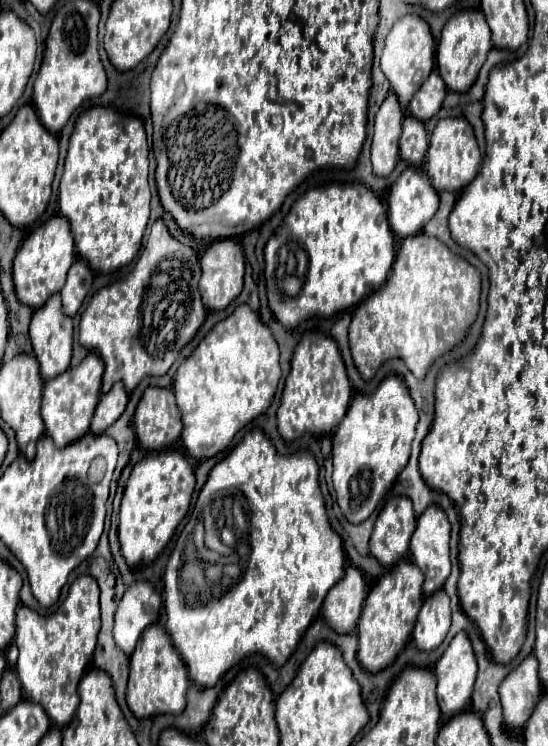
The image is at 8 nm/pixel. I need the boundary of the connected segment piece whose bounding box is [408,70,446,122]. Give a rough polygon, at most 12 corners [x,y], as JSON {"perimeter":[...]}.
{"perimeter":[[436,74],[418,88],[408,112],[426,122],[442,106],[446,86]]}

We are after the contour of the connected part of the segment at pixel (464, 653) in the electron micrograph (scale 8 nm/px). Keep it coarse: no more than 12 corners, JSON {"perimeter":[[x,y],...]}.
{"perimeter":[[456,634],[436,668],[444,718],[464,712],[476,680],[476,656]]}

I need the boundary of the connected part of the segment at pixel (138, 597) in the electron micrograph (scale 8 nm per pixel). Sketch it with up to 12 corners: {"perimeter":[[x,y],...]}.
{"perimeter":[[150,582],[126,588],[114,642],[126,656],[158,620],[162,598]]}

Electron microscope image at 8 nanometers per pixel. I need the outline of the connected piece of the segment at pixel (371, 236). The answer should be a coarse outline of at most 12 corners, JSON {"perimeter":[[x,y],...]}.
{"perimeter":[[368,186],[306,192],[268,240],[292,330],[382,288],[394,262]]}

